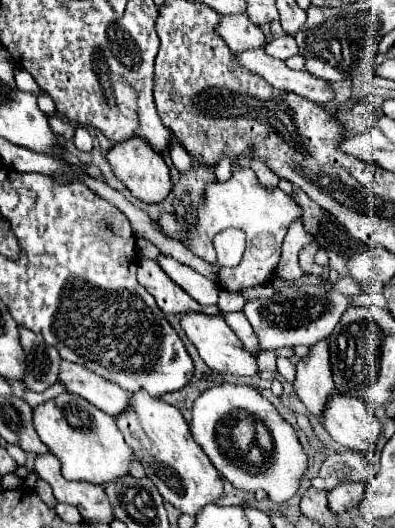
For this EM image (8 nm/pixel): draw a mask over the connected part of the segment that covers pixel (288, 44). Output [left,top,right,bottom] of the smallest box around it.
[267,36,299,58]

